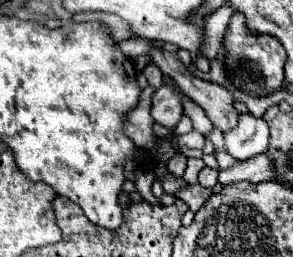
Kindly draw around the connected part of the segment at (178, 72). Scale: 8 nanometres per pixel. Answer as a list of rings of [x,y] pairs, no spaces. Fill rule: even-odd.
[[[156,50],[150,54],[154,58],[154,64],[164,74],[170,74],[176,80],[176,84],[182,88],[182,92],[204,108],[206,116],[212,120],[214,126],[218,126],[224,134],[237,126],[239,114],[234,108],[234,96],[226,86],[196,78],[170,52]]]

